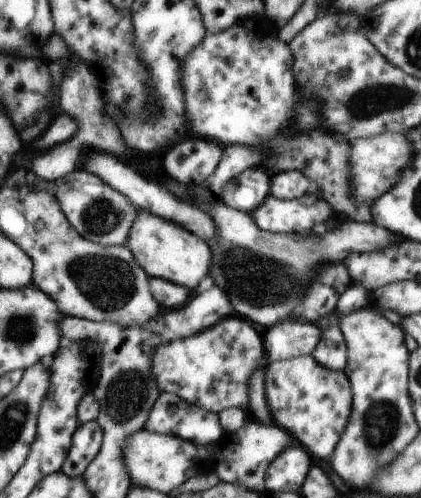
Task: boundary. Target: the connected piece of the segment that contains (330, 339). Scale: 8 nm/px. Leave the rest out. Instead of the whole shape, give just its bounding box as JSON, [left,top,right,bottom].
[312,311,348,371]

